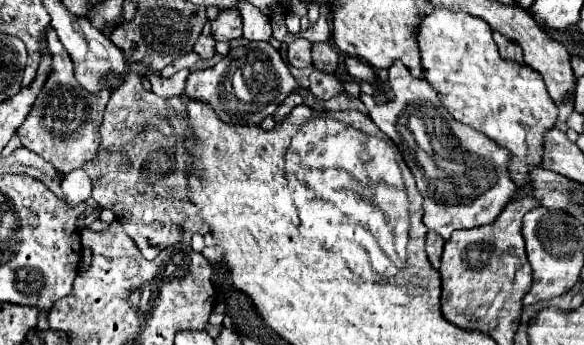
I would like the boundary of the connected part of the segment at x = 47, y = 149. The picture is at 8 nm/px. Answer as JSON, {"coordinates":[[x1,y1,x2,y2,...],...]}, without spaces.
{"coordinates":[[52,25,46,27,46,41,52,57,52,71,44,87,40,89,32,111,28,113,26,121,20,125,16,133,22,141,22,147,38,153,46,161,50,161,56,169,70,173,72,169,82,167,84,161,96,155,96,149,100,145,98,127,104,117,104,107,110,99,110,89,102,87,98,93,84,91,74,77,72,57,66,53]]}

